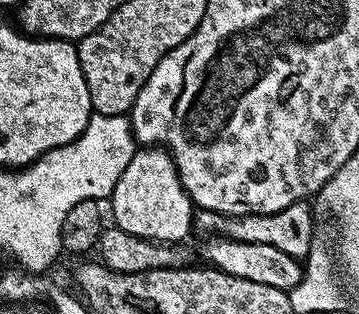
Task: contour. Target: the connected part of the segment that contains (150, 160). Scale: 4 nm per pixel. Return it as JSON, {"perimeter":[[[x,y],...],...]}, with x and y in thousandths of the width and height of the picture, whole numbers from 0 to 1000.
{"perimeter":[[[437,465],[373,481],[365,529],[343,541],[343,567],[315,608],[312,650],[318,707],[370,764],[499,777],[524,768],[526,736],[543,726],[543,653],[504,586],[493,525],[468,481]]]}

